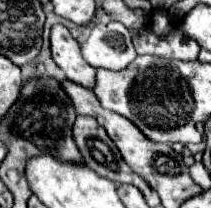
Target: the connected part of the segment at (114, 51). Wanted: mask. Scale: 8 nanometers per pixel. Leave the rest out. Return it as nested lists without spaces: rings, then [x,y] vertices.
[[[118,21],[92,27],[88,39],[82,43],[82,55],[92,67],[106,67],[110,71],[120,71],[136,59],[132,35]]]

